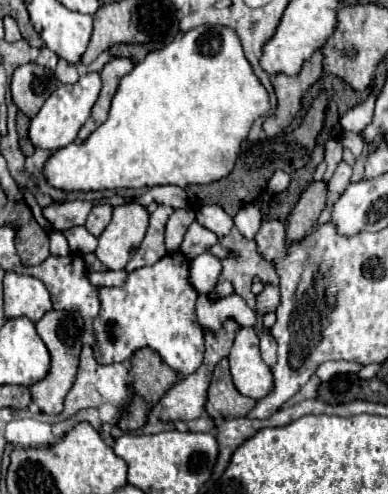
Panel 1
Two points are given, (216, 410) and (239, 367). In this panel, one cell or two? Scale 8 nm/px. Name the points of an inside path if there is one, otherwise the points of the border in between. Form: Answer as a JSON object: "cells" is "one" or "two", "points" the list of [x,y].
{"cells":"two","points":[[228,358],[229,370],[234,385],[236,386],[236,389],[242,395],[257,400]]}

